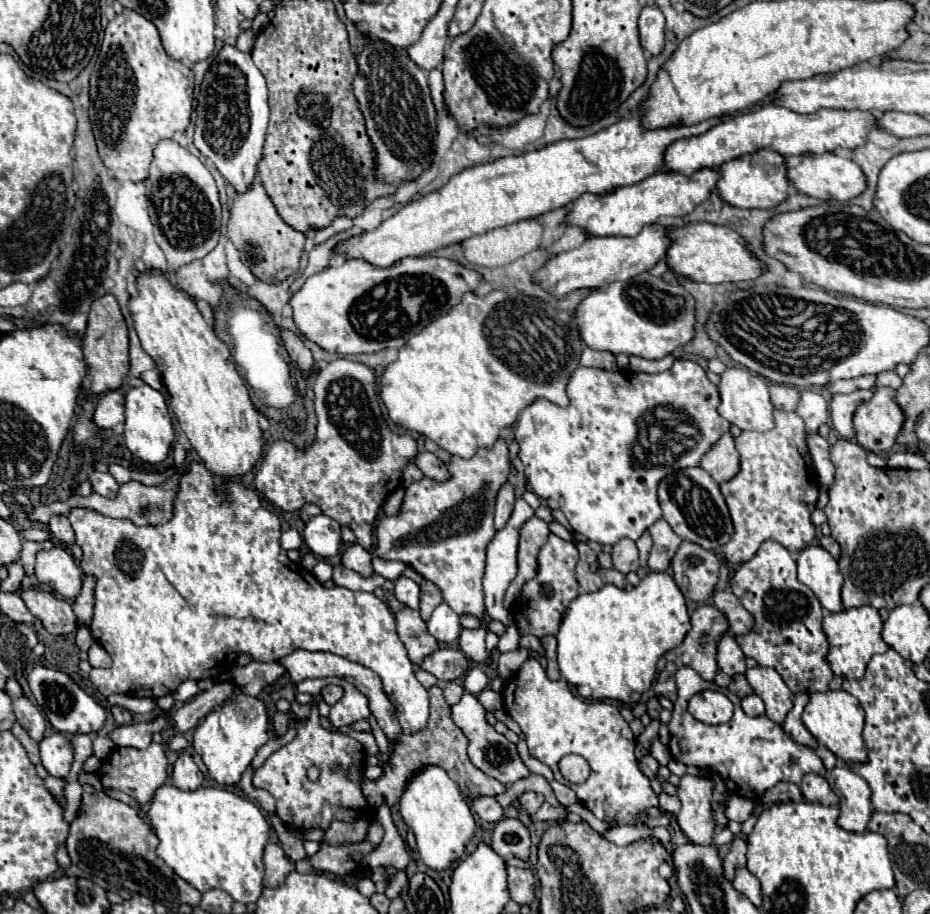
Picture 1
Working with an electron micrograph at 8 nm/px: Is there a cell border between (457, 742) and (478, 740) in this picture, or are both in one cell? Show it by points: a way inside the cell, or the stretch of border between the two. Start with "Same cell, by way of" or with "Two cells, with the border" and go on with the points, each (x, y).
Two cells, with the border (453, 719), (457, 727), (463, 731), (468, 739), (468, 756), (471, 763), (485, 773), (485, 775), (497, 779), (497, 781), (506, 786)

